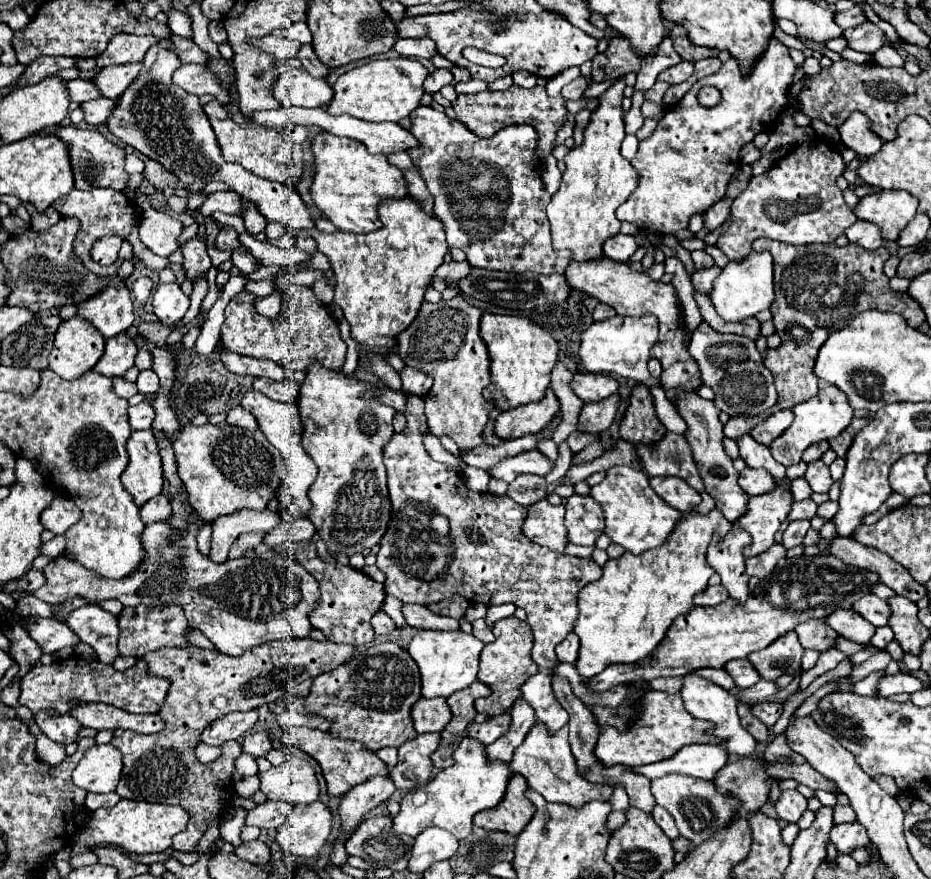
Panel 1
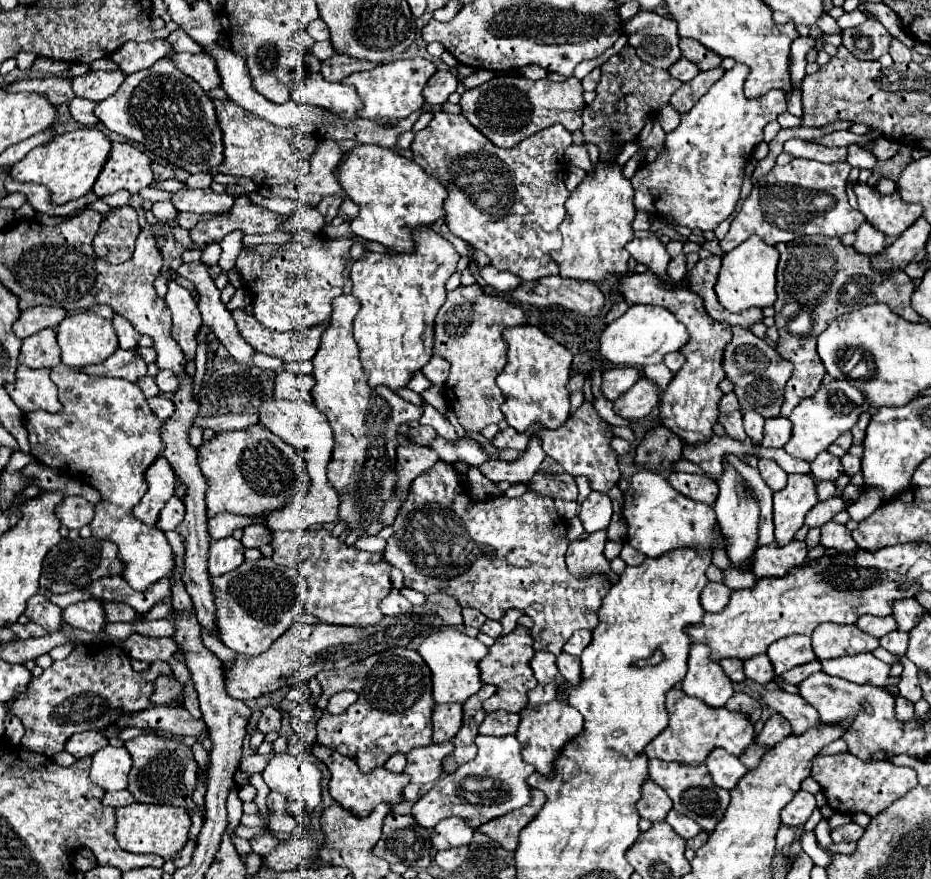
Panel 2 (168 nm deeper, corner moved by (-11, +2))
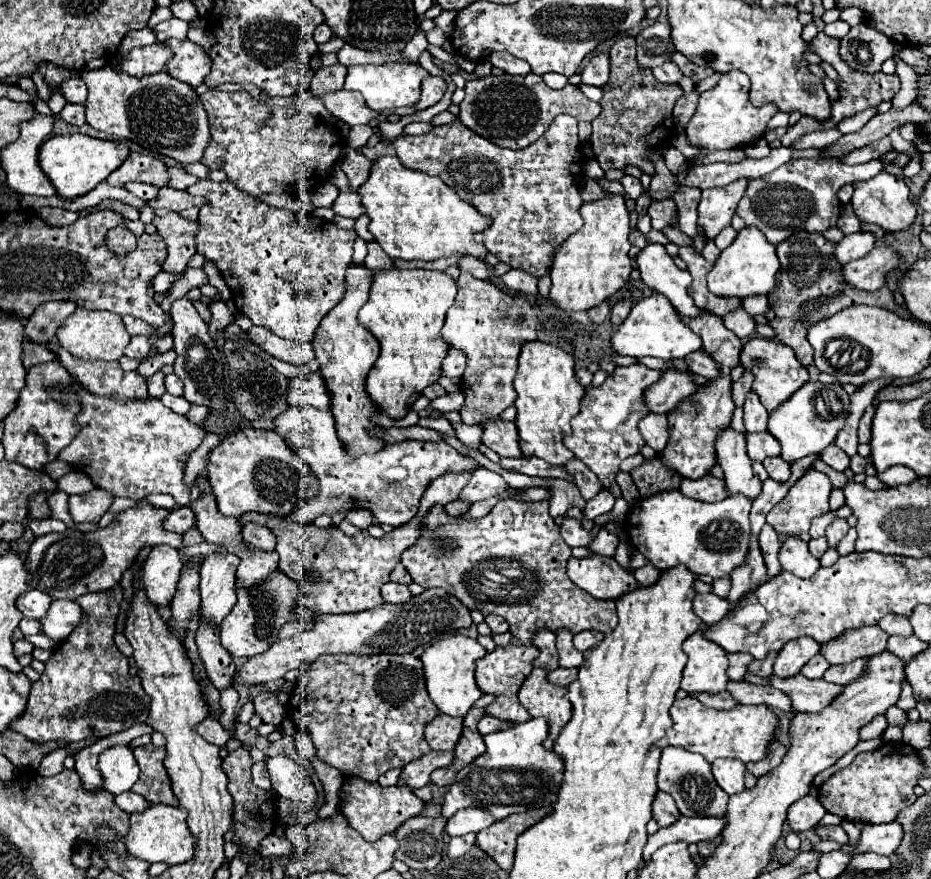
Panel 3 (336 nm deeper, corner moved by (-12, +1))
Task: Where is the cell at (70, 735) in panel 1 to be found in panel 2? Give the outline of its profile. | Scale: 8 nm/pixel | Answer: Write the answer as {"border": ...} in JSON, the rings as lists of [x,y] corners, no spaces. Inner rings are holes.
{"border":[[[91,729],[91,731],[81,731],[77,735],[71,735],[65,743],[65,751],[81,759],[85,755],[97,753],[105,745],[107,745],[107,739],[103,735],[103,729]]]}

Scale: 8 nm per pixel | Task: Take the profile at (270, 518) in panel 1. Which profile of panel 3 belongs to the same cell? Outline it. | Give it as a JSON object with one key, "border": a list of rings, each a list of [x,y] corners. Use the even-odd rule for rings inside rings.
{"border":[[[212,554],[202,564],[200,580],[200,614],[214,626],[228,616],[236,604],[236,580],[234,572],[238,566],[236,556]]]}

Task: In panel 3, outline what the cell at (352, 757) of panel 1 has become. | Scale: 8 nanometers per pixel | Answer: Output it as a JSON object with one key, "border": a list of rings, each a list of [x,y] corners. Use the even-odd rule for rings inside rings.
{"border":[[[346,780],[344,782],[344,798],[342,798],[342,812],[348,824],[358,830],[364,840],[376,842],[384,834],[394,834],[408,818],[414,818],[422,812],[424,802],[412,794],[412,790],[402,786],[382,788],[378,782],[364,782],[364,780]]]}

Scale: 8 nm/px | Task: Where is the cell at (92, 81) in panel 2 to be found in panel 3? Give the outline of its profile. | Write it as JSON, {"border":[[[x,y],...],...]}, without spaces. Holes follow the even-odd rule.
{"border":[[[68,78],[62,84],[58,84],[54,90],[58,90],[66,98],[66,102],[72,102],[72,104],[84,104],[88,94],[88,88],[82,78]]]}

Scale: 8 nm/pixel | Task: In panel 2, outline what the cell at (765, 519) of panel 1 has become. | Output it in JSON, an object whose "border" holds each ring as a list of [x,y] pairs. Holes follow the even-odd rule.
{"border":[[[789,475],[787,487],[773,493],[775,543],[787,545],[801,529],[807,511],[817,503],[815,481],[809,475]]]}

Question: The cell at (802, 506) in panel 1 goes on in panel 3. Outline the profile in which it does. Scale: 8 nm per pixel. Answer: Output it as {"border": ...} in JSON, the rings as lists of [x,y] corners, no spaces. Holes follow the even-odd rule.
{"border":[[[828,512],[826,516],[814,518],[814,520],[812,520],[812,526],[810,526],[810,530],[808,530],[810,538],[820,538],[820,536],[824,536],[824,530],[826,530],[826,526],[828,526],[832,520],[834,520],[834,514],[832,514],[832,512]]]}

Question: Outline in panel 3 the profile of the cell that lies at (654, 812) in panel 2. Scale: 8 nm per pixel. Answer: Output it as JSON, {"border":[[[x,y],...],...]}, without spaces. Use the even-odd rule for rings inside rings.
{"border":[[[658,792],[654,804],[652,804],[652,814],[654,814],[654,820],[664,828],[664,826],[670,826],[674,824],[678,818],[680,818],[680,812],[674,804],[674,798],[666,792]]]}

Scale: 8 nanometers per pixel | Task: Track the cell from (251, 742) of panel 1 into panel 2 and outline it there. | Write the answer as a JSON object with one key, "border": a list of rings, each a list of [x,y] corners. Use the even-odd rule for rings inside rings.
{"border":[[[265,707],[257,729],[261,733],[265,733],[265,735],[267,733],[279,733],[281,731],[281,715],[279,715],[279,711],[275,707]]]}

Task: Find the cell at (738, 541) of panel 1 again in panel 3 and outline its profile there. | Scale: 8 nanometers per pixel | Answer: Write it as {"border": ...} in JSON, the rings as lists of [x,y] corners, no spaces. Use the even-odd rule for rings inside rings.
{"border":[[[724,428],[716,438],[718,464],[724,470],[724,480],[728,494],[746,494],[756,498],[760,494],[762,482],[752,470],[752,460],[746,452],[746,434]]]}

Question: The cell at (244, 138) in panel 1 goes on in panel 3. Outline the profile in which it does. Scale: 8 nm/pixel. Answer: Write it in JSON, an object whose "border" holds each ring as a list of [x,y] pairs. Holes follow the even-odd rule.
{"border":[[[220,90],[204,92],[200,96],[200,102],[206,108],[208,122],[210,122],[210,142],[200,162],[210,170],[224,170],[238,188],[242,188],[244,192],[252,196],[308,190],[320,184],[320,180],[324,182],[328,178],[330,168],[340,156],[342,140],[322,120],[310,114],[298,112],[296,108],[278,108],[266,102],[258,102],[248,92],[230,94]]]}

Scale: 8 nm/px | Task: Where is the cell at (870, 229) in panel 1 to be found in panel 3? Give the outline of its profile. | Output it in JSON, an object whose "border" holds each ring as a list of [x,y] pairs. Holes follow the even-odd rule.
{"border":[[[856,232],[856,234],[844,236],[840,242],[836,242],[834,256],[840,264],[846,264],[846,262],[858,260],[858,258],[864,258],[872,248],[874,248],[874,236]]]}

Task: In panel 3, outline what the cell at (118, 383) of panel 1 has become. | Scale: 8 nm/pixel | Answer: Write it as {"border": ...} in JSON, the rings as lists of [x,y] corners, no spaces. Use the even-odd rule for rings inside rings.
{"border":[[[156,372],[150,380],[148,380],[148,392],[152,398],[160,398],[164,394],[164,374]]]}

